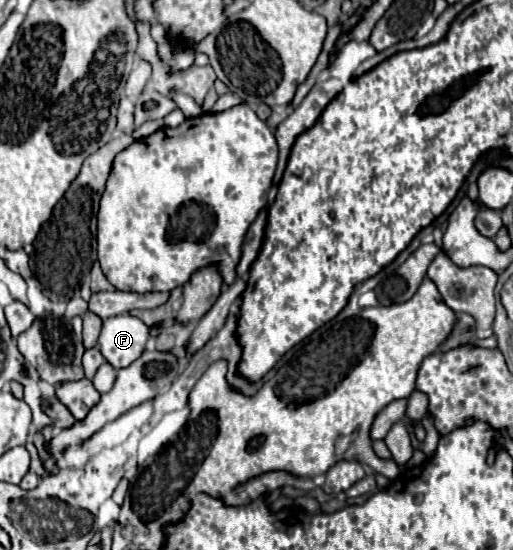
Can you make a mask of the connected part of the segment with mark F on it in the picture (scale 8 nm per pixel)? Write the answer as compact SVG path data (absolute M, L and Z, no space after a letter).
M121 314L107 318L99 336L99 350L103 358L115 368L127 368L143 352L149 338L149 328L135 316Z

